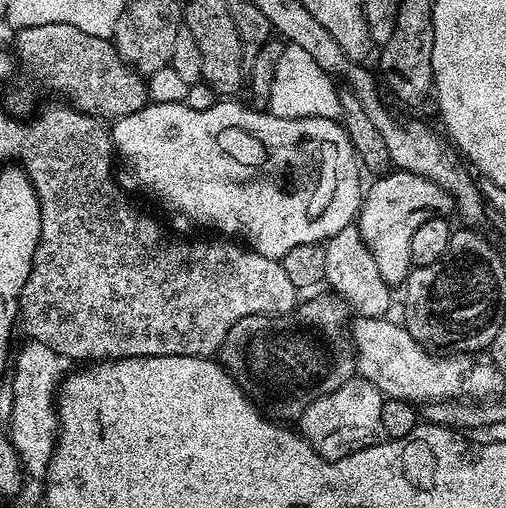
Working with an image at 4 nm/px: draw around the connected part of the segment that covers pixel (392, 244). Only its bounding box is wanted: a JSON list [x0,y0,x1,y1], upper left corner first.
[360,169,454,285]

